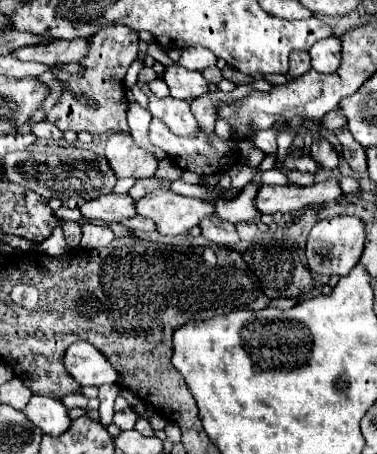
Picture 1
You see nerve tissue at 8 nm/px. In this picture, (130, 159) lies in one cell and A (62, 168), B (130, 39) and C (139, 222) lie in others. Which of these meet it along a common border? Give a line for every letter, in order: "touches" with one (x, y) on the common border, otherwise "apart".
A: touches (111, 167)
B: touches (117, 131)
C: apart

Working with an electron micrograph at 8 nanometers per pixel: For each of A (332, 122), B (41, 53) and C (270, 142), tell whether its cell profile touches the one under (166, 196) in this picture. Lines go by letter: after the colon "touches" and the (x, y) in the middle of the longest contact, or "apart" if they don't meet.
A: apart
B: apart
C: apart

